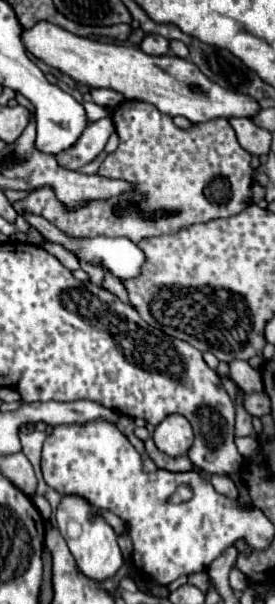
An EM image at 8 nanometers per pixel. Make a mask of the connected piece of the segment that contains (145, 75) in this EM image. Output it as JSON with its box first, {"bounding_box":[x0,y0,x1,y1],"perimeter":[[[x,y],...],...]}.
{"bounding_box":[21,21,259,123],"perimeter":[[[37,21],[31,29],[23,29],[21,39],[33,57],[69,75],[77,85],[113,89],[123,93],[125,99],[147,101],[171,117],[183,115],[193,123],[205,123],[217,117],[253,117],[259,111],[259,103],[255,99],[227,91],[209,81],[189,59],[181,59],[169,53],[155,57],[143,53],[139,47],[79,37],[49,21]]]}

